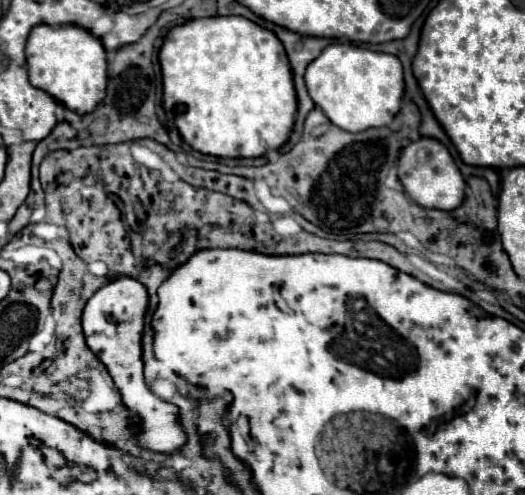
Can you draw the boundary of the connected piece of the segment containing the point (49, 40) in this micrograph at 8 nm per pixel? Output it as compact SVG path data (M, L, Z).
M37 25L31 29L27 45L27 71L29 81L33 87L49 93L61 105L81 111L93 111L93 107L105 97L105 83L107 83L107 61L103 43L93 37L87 29L77 25Z

